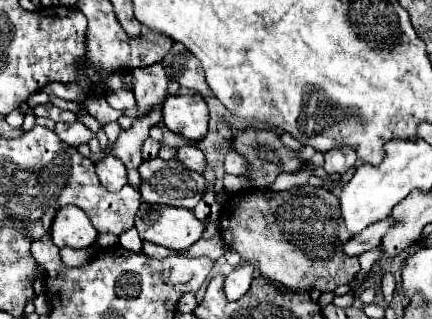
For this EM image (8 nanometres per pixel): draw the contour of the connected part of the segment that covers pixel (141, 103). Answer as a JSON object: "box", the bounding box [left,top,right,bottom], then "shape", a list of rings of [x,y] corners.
{"box":[132,62,168,116],"shape":[[[158,62],[154,66],[132,70],[134,82],[132,92],[136,96],[136,108],[140,116],[160,108],[164,98],[168,96],[168,78],[164,74],[164,66]]]}

